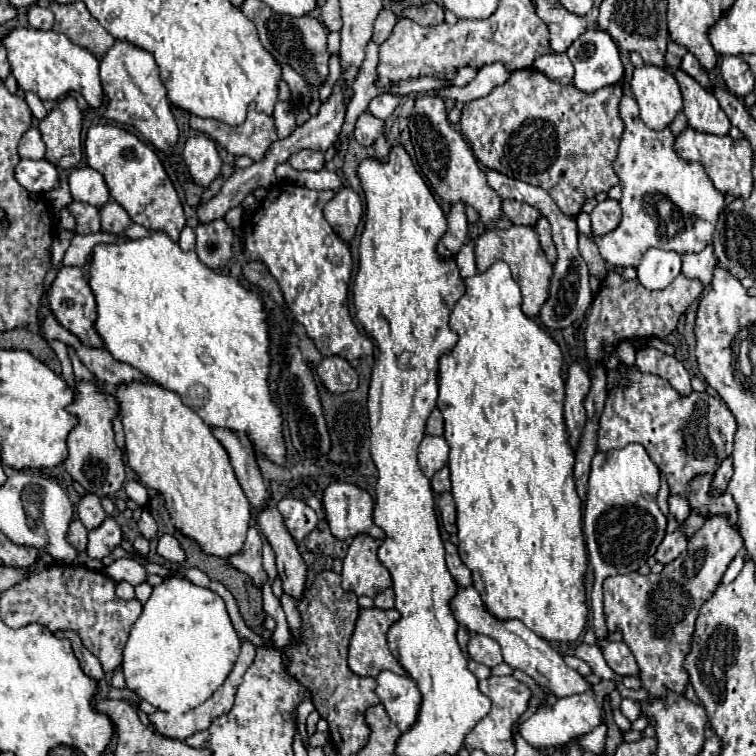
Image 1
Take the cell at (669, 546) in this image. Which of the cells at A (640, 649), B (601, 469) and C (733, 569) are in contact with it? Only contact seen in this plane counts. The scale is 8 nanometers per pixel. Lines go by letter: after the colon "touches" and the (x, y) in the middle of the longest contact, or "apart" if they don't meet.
A: touches (680, 553)
B: touches (659, 544)
C: apart

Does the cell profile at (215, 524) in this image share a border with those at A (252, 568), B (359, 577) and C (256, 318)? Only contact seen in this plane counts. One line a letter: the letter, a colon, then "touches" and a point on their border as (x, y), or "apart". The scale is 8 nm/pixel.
A: touches (243, 544)
B: apart
C: touches (184, 403)

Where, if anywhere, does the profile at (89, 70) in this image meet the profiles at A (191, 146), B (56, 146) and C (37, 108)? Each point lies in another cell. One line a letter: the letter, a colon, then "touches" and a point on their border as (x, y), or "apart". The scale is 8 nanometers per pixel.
A: apart
B: touches (64, 96)
C: touches (37, 95)

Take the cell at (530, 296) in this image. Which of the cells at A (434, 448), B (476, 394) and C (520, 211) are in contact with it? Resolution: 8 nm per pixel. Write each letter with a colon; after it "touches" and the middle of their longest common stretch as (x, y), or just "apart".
A: apart
B: touches (515, 283)
C: touches (523, 224)

